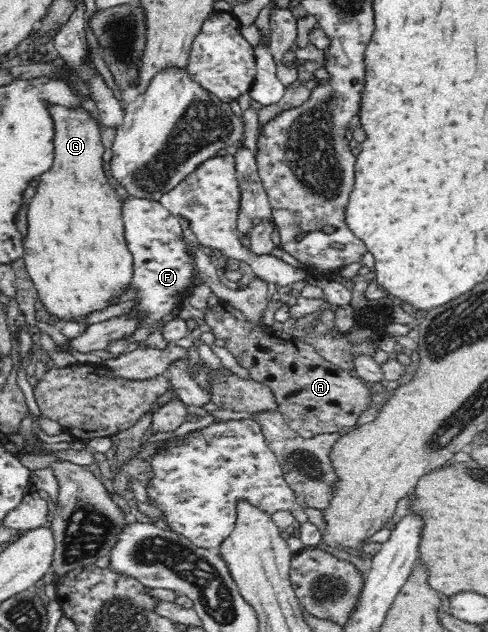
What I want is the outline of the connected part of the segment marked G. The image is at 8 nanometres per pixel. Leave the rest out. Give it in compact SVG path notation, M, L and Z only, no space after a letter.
M46 102L46 108L49 109L52 123L54 123L54 160L52 160L50 170L48 172L42 172L40 178L38 178L36 192L34 192L34 196L27 203L27 234L22 238L22 258L24 259L26 270L35 284L35 288L38 290L39 300L44 303L49 314L58 317L60 321L74 321L79 323L84 322L84 318L90 312L107 308L110 300L118 298L122 292L127 290L128 284L132 280L134 265L132 255L126 246L126 239L124 239L124 223L122 222L122 213L120 210L121 199L108 181L102 167L104 146L100 137L102 129L99 126L100 124L98 124L98 118L92 116L92 113L84 109L80 104L76 104L76 106L60 106L59 104Z

